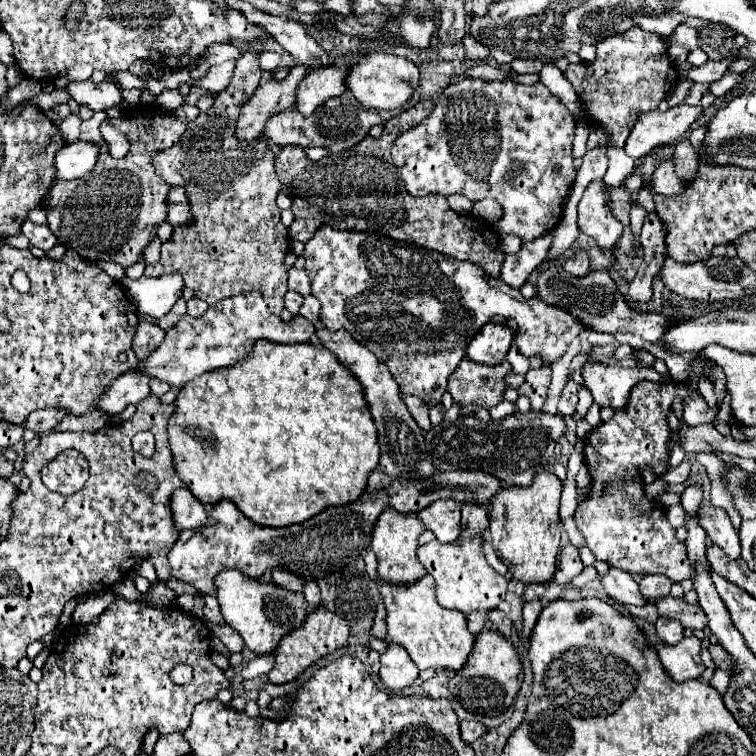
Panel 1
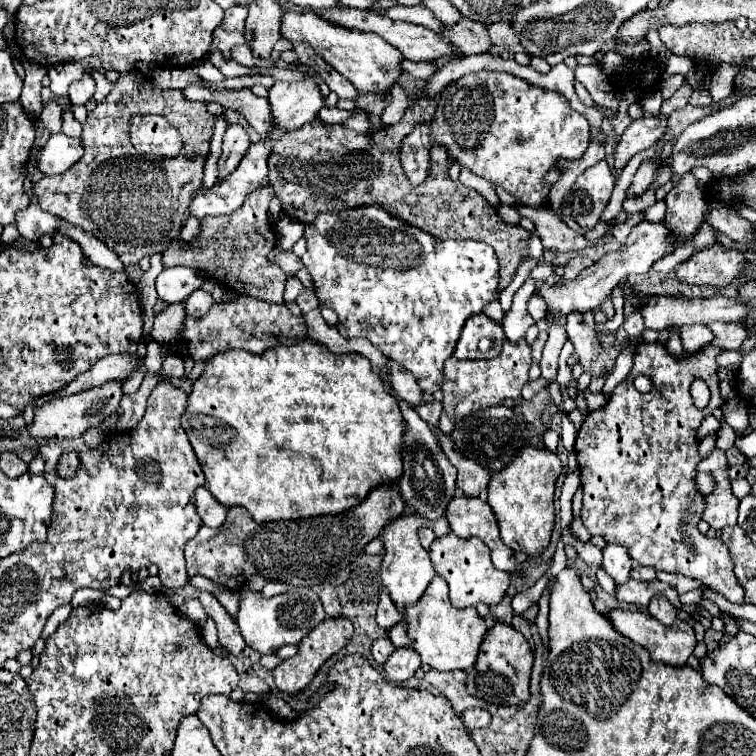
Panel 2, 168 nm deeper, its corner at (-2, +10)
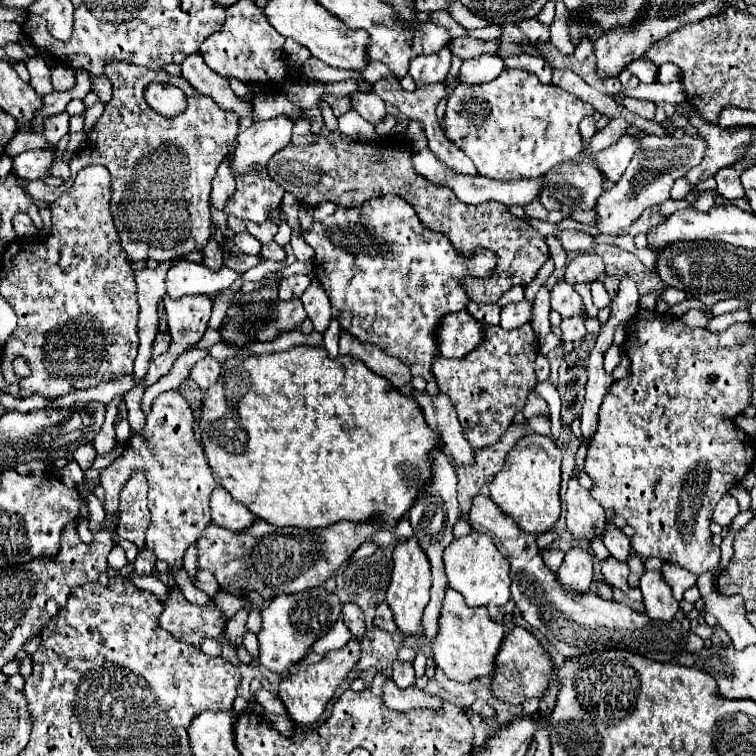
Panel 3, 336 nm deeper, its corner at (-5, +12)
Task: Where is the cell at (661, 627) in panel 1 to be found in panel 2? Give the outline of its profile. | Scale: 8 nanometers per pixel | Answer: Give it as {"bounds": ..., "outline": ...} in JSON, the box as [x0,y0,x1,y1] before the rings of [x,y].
{"bounds":[648,594,676,626],"outline":[[[656,594],[650,604],[648,604],[648,612],[650,616],[654,616],[656,620],[660,620],[664,626],[672,626],[676,620],[676,608],[670,604],[670,600],[666,600],[662,594]]]}

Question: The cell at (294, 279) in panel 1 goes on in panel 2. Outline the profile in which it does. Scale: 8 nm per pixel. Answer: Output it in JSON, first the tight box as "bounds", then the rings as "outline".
{"bounds":[274,252,304,276],"outline":[[[282,252],[282,254],[278,254],[276,258],[274,258],[274,264],[276,266],[280,266],[288,276],[292,276],[292,274],[296,274],[304,264],[302,264],[302,260],[294,254],[294,252]]]}

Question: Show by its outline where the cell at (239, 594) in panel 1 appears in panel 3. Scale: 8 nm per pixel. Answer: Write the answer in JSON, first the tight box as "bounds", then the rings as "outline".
{"bounds":[257,588,341,674],"outline":[[[311,588],[297,594],[281,594],[269,600],[261,610],[261,630],[257,632],[259,640],[259,662],[267,666],[271,672],[285,674],[291,664],[303,658],[309,646],[319,638],[325,636],[331,626],[341,616],[341,602],[333,592],[325,588]]]}

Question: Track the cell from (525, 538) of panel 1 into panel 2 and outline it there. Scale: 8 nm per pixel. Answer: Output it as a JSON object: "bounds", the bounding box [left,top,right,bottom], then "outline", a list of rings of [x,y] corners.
{"bounds":[488,446,562,556],"outline":[[[526,446],[520,450],[518,458],[506,466],[506,470],[496,472],[488,482],[488,504],[492,506],[502,542],[514,552],[524,552],[536,556],[544,552],[550,542],[554,528],[554,488],[562,472],[560,458],[546,448]]]}

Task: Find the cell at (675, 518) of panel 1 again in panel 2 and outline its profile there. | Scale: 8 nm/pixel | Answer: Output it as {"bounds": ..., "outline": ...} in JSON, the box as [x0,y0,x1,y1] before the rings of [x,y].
{"bounds":[700,449,740,530],"outline":[[[716,449],[700,464],[712,464],[714,472],[708,472],[708,474],[716,478],[716,490],[714,490],[714,494],[706,496],[706,510],[704,510],[702,518],[714,530],[734,526],[736,518],[738,518],[738,502],[740,500],[730,490],[728,462],[725,453]]]}

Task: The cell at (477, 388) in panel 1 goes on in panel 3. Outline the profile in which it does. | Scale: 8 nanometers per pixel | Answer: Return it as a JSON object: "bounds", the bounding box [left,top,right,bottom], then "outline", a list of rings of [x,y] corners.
{"bounds":[433,324,539,450],"outline":[[[531,324],[517,330],[501,330],[499,326],[487,326],[485,342],[459,360],[437,356],[433,362],[433,374],[443,394],[447,394],[457,410],[469,444],[479,450],[495,444],[507,426],[513,422],[515,412],[523,410],[525,400],[535,380],[535,356],[539,344],[533,336]]]}

